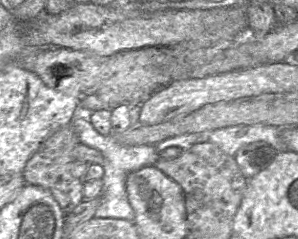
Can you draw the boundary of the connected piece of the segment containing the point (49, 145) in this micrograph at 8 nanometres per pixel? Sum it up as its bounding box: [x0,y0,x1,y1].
[22,124,84,215]

